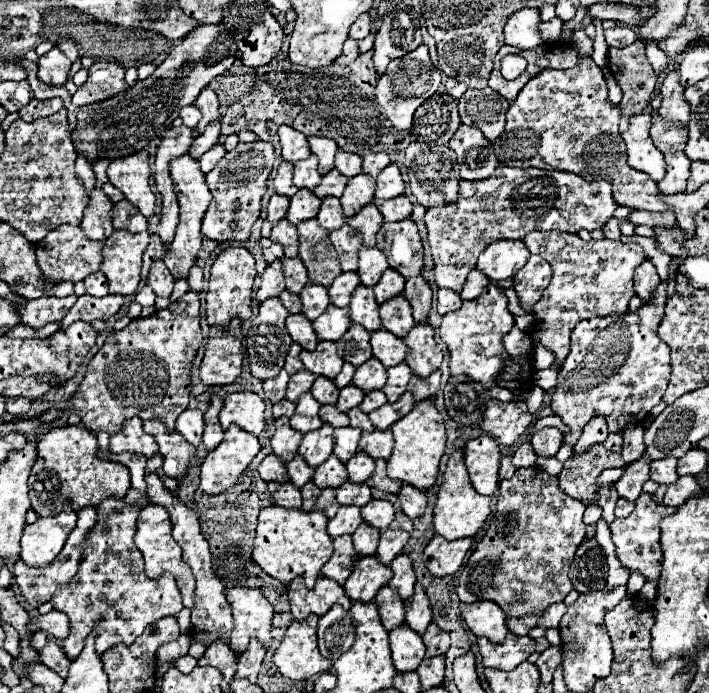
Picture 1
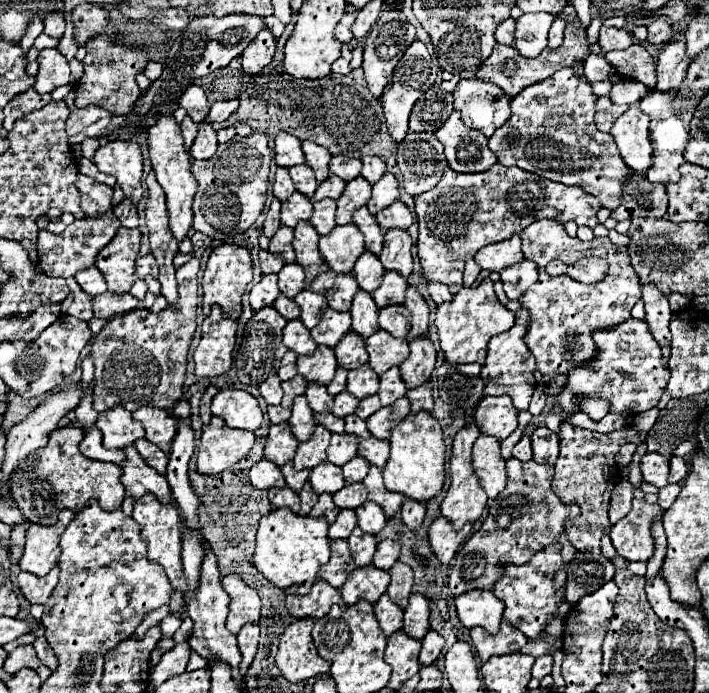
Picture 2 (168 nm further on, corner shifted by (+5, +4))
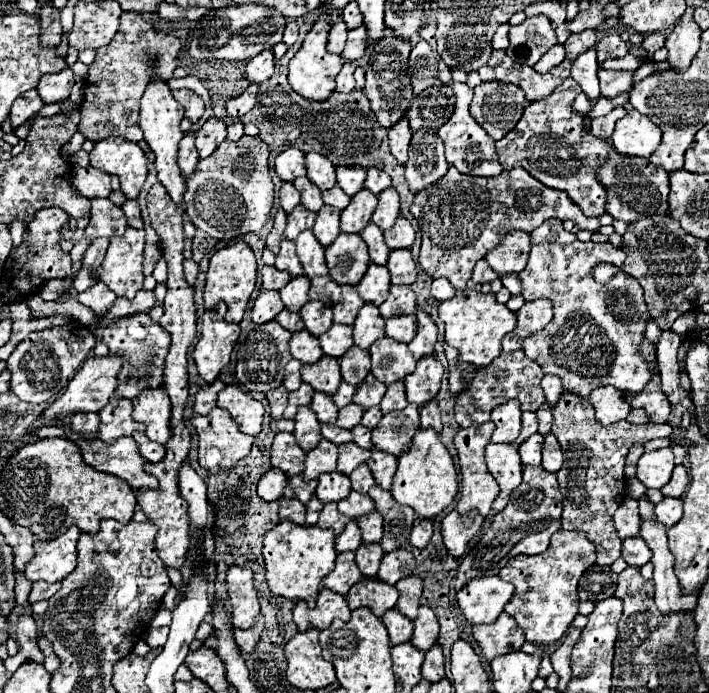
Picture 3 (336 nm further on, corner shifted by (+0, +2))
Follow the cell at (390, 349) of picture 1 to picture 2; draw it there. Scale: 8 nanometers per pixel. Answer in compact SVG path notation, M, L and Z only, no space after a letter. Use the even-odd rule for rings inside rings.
M380 330L366 338L366 350L370 354L370 366L374 372L382 374L392 366L398 366L404 358L408 358L410 348L404 338L394 338L388 332Z

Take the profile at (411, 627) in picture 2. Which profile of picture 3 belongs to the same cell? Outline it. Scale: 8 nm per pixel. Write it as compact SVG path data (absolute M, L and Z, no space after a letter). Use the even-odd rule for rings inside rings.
M421 606L417 620L413 620L415 632L411 638L411 644L423 652L427 652L439 638L439 622L435 612L429 606Z

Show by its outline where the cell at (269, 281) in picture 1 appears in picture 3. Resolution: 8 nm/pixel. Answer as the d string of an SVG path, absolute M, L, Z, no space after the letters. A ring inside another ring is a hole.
M267 290L267 292L261 292L255 300L255 306L251 310L251 320L255 324L267 324L271 320L275 320L275 316L283 310L283 302L279 298L279 292L273 292L273 290Z

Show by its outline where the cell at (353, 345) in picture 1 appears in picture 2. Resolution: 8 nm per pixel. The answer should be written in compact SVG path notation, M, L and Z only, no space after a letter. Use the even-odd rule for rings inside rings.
M346 332L346 336L342 336L342 340L334 346L338 364L342 368L358 368L362 364L368 362L368 352L366 352L366 344L364 338L360 338L356 332Z

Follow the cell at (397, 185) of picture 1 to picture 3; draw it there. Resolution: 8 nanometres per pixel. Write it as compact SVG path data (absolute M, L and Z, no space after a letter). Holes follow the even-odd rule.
M391 186L389 190L383 190L383 194L379 196L379 204L371 216L371 222L377 224L381 230L387 230L395 224L397 216L399 216L399 194Z

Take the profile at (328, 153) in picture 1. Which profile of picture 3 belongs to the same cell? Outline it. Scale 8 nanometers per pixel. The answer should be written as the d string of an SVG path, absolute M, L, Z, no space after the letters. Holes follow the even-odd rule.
M309 152L305 158L305 168L307 168L307 178L321 190L329 190L335 186L335 166L325 156Z

